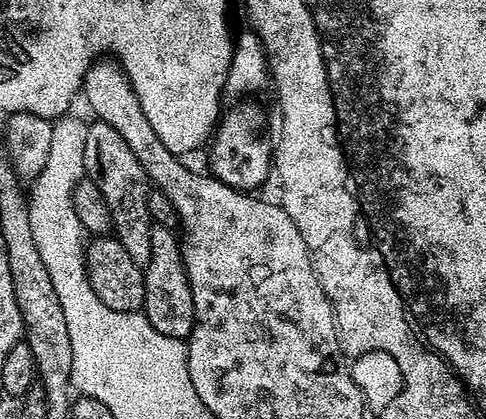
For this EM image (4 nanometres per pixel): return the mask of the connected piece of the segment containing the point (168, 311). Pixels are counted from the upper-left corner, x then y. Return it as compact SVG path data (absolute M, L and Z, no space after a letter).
M153 224L150 235L150 263L144 270L144 308L143 315L147 321L167 337L175 341L184 341L192 333L196 322L194 295L190 291L188 272L184 266L182 241L173 230Z

